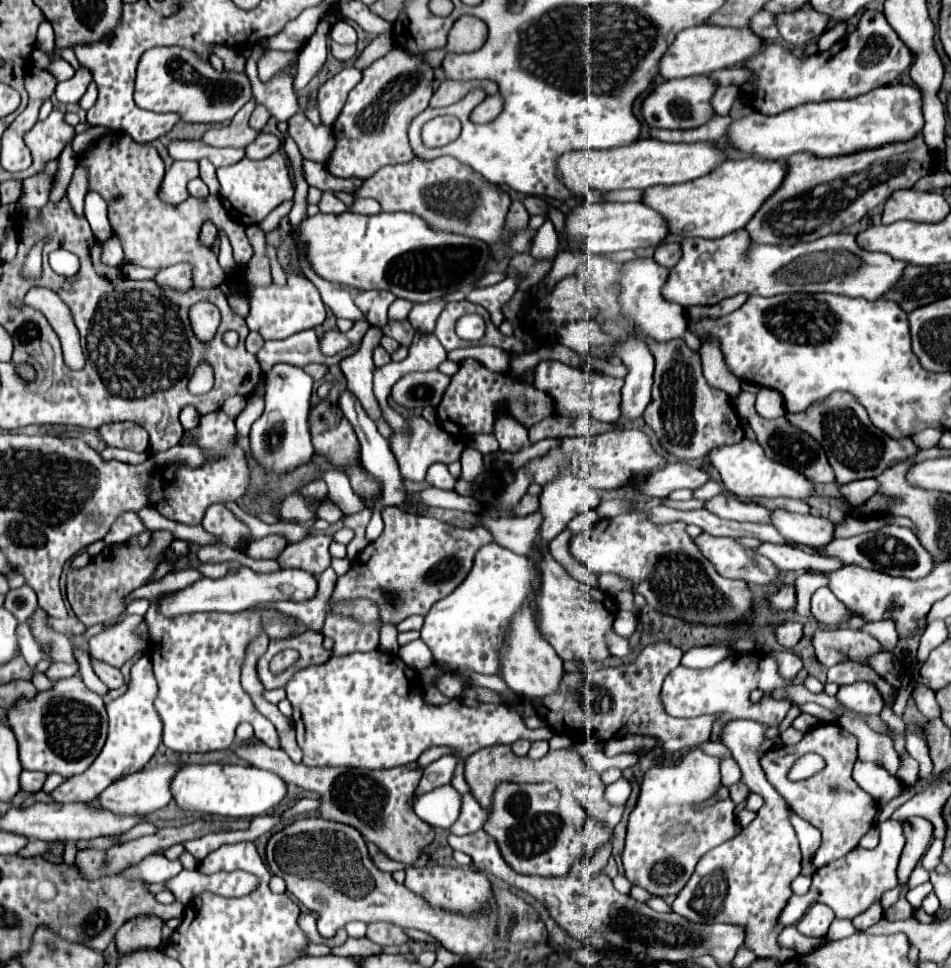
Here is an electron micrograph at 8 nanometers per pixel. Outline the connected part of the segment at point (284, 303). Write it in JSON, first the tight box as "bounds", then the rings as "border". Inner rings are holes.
{"bounds":[226,266,326,340],"border":[[[238,266],[236,272],[226,280],[234,282],[236,292],[248,300],[250,312],[246,316],[246,324],[250,330],[258,332],[264,340],[284,340],[300,330],[320,326],[326,318],[326,306],[320,298],[318,288],[308,278],[298,274],[294,266],[288,266],[284,286],[278,286],[274,282],[270,286],[254,286],[244,280],[244,266]]]}

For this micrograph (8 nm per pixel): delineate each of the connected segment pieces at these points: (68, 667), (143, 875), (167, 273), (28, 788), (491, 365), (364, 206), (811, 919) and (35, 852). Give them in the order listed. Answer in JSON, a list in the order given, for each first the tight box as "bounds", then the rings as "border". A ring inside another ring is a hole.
[{"bounds":[46,662,78,680],"border":[[[56,662],[48,668],[46,676],[50,680],[60,680],[60,678],[68,678],[68,676],[74,676],[78,672],[78,664],[66,664],[66,662]]]},{"bounds":[122,854,182,882],"border":[[[150,854],[142,862],[126,868],[122,874],[126,880],[134,880],[134,872],[138,872],[138,878],[142,882],[166,882],[168,878],[174,878],[178,872],[182,872],[182,864],[178,860],[168,860],[162,854]]]},{"bounds":[156,264,194,290],"border":[[[174,264],[174,266],[164,268],[156,276],[156,282],[160,282],[160,286],[170,286],[176,290],[190,290],[192,288],[192,272],[194,272],[194,268],[190,264]]]},{"bounds":[20,770,46,794],"border":[[[24,770],[24,772],[20,774],[20,788],[22,788],[24,792],[34,794],[34,792],[42,790],[44,780],[46,780],[46,774],[44,774],[44,772],[26,772],[26,770]]]},{"bounds":[448,346,510,372],"border":[[[470,346],[470,348],[458,348],[458,350],[448,352],[448,360],[452,362],[462,362],[466,358],[478,360],[492,372],[508,372],[510,354],[496,346]]]},{"bounds":[348,198,382,214],"border":[[[358,198],[358,200],[354,200],[354,206],[348,210],[358,212],[358,214],[378,214],[382,208],[380,208],[380,202],[372,200],[372,198]]]},{"bounds":[798,904,834,938],"border":[[[812,904],[808,908],[808,912],[802,916],[802,920],[798,922],[798,930],[804,934],[804,936],[816,936],[816,938],[822,938],[826,936],[828,932],[828,926],[832,924],[834,920],[834,912],[832,908],[824,906],[824,904]]]},{"bounds":[18,841,48,858],"border":[[[30,841],[26,847],[21,849],[18,854],[23,858],[34,857],[46,854],[48,850],[48,842],[45,841]]]}]

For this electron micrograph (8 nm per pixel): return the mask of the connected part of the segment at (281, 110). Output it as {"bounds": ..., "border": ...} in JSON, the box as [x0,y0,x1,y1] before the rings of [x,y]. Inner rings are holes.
{"bounds":[245,45,302,122],"border":[[[260,45],[253,47],[252,54],[246,62],[245,72],[252,82],[252,92],[254,92],[256,104],[268,106],[268,110],[272,110],[272,116],[278,122],[286,122],[294,114],[298,114],[302,108],[292,90],[292,78],[288,78],[288,74],[278,74],[272,82],[268,82],[268,86],[264,86],[260,82],[257,77],[255,59],[261,57],[264,50]]]}

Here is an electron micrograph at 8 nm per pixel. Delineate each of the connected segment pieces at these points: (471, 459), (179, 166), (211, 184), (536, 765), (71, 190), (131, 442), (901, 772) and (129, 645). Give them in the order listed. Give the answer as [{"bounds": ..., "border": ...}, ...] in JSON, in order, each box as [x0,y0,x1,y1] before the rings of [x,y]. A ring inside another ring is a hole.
[{"bounds":[460,446,486,482],"border":[[[472,446],[464,448],[460,462],[462,462],[462,474],[460,474],[460,478],[466,480],[466,482],[476,482],[476,478],[486,470],[484,456],[476,448],[472,448]]]},{"bounds":[160,162,198,204],"border":[[[174,162],[172,168],[166,172],[162,188],[160,188],[160,198],[168,204],[180,204],[188,198],[188,182],[198,178],[198,162]]]},{"bounds":[200,158,218,194],"border":[[[208,158],[200,160],[200,178],[206,182],[206,186],[210,188],[210,194],[218,194],[218,182],[216,182],[216,172],[214,166]]]},{"bounds":[464,746,624,822],"border":[[[492,746],[492,748],[482,748],[478,752],[474,752],[470,758],[466,758],[464,762],[464,778],[472,788],[472,796],[478,800],[478,804],[482,808],[490,808],[492,806],[492,796],[498,788],[498,784],[502,782],[514,782],[514,784],[538,784],[538,782],[552,782],[558,786],[560,792],[570,792],[580,806],[588,812],[588,816],[592,820],[600,820],[602,814],[610,814],[614,818],[618,818],[618,822],[622,820],[624,814],[624,806],[616,806],[610,804],[604,798],[604,790],[606,784],[602,782],[600,774],[596,770],[592,770],[586,760],[574,750],[574,748],[564,748],[564,750],[550,750],[544,758],[540,760],[528,760],[526,756],[518,758],[512,754],[510,746]]]},{"bounds":[68,164,88,214],"border":[[[78,164],[76,170],[74,170],[74,176],[72,176],[72,182],[68,186],[68,198],[72,202],[72,208],[78,212],[78,214],[84,214],[84,196],[88,192],[88,168],[84,170],[86,166]]]},{"bounds":[98,422,148,452],"border":[[[136,422],[104,424],[98,430],[100,430],[100,434],[108,446],[126,448],[126,450],[134,450],[134,452],[146,452],[148,450],[148,434]]]},{"bounds":[897,752,919,786],"border":[[[907,752],[900,757],[900,768],[897,773],[899,780],[905,781],[904,786],[912,786],[918,780],[919,763]]]},{"bounds":[88,616,146,668],"border":[[[128,616],[118,626],[92,636],[88,642],[90,658],[106,662],[114,668],[122,668],[126,660],[146,648],[146,644],[138,636],[134,636],[134,628],[140,624],[140,620],[142,616]]]}]

